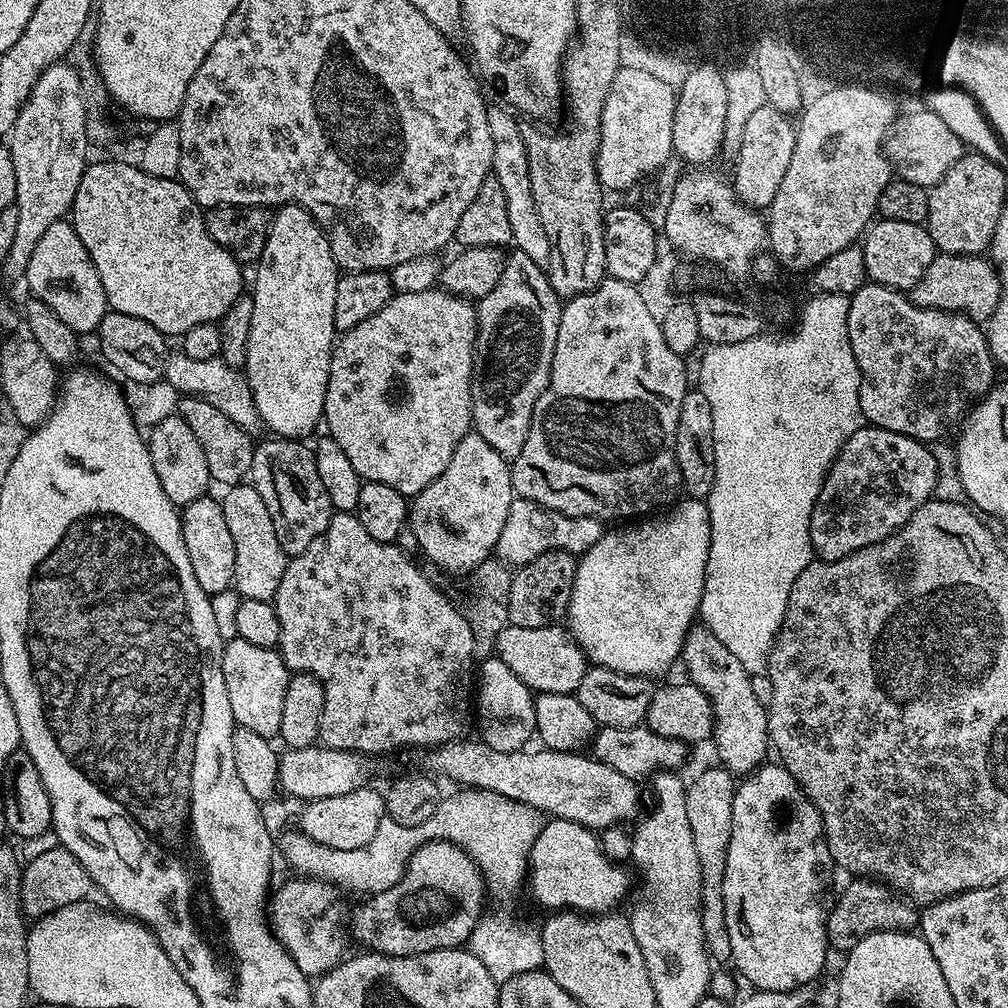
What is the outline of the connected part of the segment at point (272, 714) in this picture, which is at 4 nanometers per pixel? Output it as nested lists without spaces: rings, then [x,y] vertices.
[[[235,638],[227,641],[222,654],[222,674],[226,682],[226,698],[230,698],[230,710],[234,714],[237,725],[246,730],[254,730],[254,734],[262,734],[269,738],[279,737],[282,726],[282,705],[286,699],[289,670],[284,665],[276,648],[254,646],[250,642]]]

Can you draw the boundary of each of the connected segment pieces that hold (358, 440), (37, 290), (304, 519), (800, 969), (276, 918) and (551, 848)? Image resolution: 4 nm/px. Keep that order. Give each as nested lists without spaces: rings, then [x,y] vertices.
[[[439,287],[430,290],[422,290],[418,294],[406,294],[401,292],[393,295],[378,314],[370,314],[366,322],[358,322],[349,332],[343,333],[335,341],[332,350],[332,361],[330,362],[330,374],[328,375],[328,385],[326,386],[326,398],[324,399],[323,423],[328,423],[327,435],[332,437],[338,446],[346,453],[346,458],[350,458],[350,463],[354,470],[358,470],[361,481],[382,482],[394,490],[398,490],[405,498],[414,498],[446,466],[450,466],[450,457],[454,454],[458,442],[473,427],[472,422],[472,359],[476,357],[476,304],[471,299],[457,296],[454,292],[446,292]]]
[[[67,219],[54,222],[46,230],[46,234],[42,234],[38,246],[34,246],[34,254],[30,254],[30,266],[26,273],[27,284],[29,290],[32,291],[29,293],[35,299],[46,302],[46,306],[50,306],[50,310],[54,310],[54,314],[58,314],[58,318],[62,318],[62,322],[66,322],[66,326],[70,326],[77,334],[95,333],[99,329],[105,312],[109,311],[108,299],[102,290],[98,270],[94,270],[94,262],[90,258],[86,246],[82,246],[82,238],[78,238],[74,226]]]
[[[268,438],[254,447],[250,482],[262,494],[262,502],[266,502],[266,510],[270,510],[270,518],[274,518],[274,534],[278,534],[278,542],[282,550],[290,558],[302,554],[326,526],[330,526],[334,509],[330,502],[330,494],[326,494],[326,486],[322,486],[322,477],[318,474],[316,453],[296,438]]]
[[[765,762],[735,785],[733,825],[726,850],[725,918],[733,950],[731,967],[744,975],[753,989],[789,992],[811,985],[811,980],[823,970],[830,953],[828,891],[832,888],[832,868],[834,861],[826,842],[822,814],[783,764]]]
[[[291,878],[270,896],[270,923],[281,946],[290,954],[298,970],[309,978],[319,978],[345,959],[350,945],[350,908],[344,905],[341,889],[327,880]]]
[[[549,819],[532,847],[530,884],[532,896],[547,910],[571,910],[581,914],[608,914],[628,892],[628,876],[609,856],[601,837],[593,829],[569,820]]]

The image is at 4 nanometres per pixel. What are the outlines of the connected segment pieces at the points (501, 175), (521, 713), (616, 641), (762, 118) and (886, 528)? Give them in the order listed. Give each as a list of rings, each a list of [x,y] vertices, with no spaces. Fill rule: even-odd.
[[[507,107],[504,108],[488,108],[490,139],[494,141],[491,175],[506,194],[506,211],[510,217],[510,234],[515,251],[526,254],[538,267],[547,269],[550,237],[546,235],[546,226],[542,226],[542,214],[534,202],[534,189],[530,186],[530,162],[526,158],[524,128],[515,120],[517,117]]]
[[[489,655],[489,660],[479,661],[478,683],[474,688],[474,708],[480,711],[479,739],[486,746],[503,752],[519,752],[536,731],[534,722],[534,693],[502,662],[499,656]]]
[[[684,498],[651,518],[644,518],[639,522],[625,524],[628,524],[625,528],[616,528],[620,526],[609,527],[604,536],[598,538],[598,542],[594,542],[594,546],[590,546],[590,550],[586,550],[583,556],[577,559],[572,592],[568,595],[566,628],[572,639],[580,645],[584,655],[588,657],[593,665],[609,668],[622,674],[630,674],[631,676],[656,678],[659,672],[666,671],[675,660],[677,663],[681,659],[684,651],[684,639],[687,638],[688,631],[692,629],[692,625],[697,623],[698,620],[704,579],[706,578],[706,562],[708,561],[708,551],[710,550],[710,514],[705,501]]]
[[[766,103],[762,110],[754,110],[746,121],[746,134],[742,134],[742,150],[734,157],[736,176],[734,187],[736,196],[750,208],[766,210],[774,202],[774,194],[778,194],[778,186],[782,186],[782,177],[790,167],[790,158],[794,154],[796,141],[796,124],[789,113],[780,112]]]
[[[865,426],[850,434],[826,474],[812,511],[810,542],[813,553],[822,560],[837,560],[854,554],[854,550],[862,550],[862,546],[882,542],[882,538],[894,535],[918,506],[933,499],[937,453],[928,448],[931,447],[927,443],[885,428]]]

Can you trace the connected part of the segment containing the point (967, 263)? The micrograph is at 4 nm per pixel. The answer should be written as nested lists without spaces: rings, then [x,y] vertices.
[[[940,252],[934,262],[926,266],[926,274],[922,274],[922,278],[918,278],[911,288],[910,298],[923,308],[962,312],[971,320],[986,322],[1000,301],[1000,276],[996,272],[996,265],[983,255],[959,256]]]

